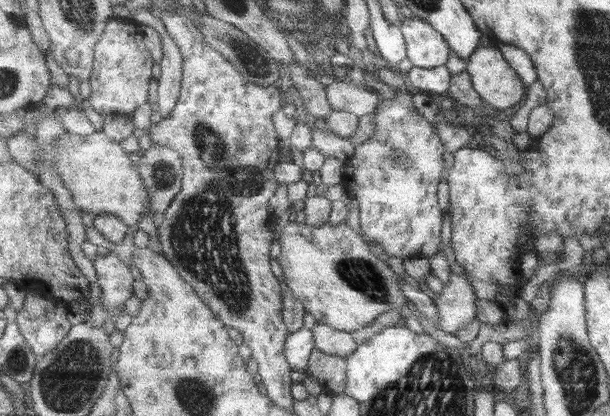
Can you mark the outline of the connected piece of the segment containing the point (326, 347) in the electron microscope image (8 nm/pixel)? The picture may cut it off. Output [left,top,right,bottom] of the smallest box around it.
[312,321,358,359]

